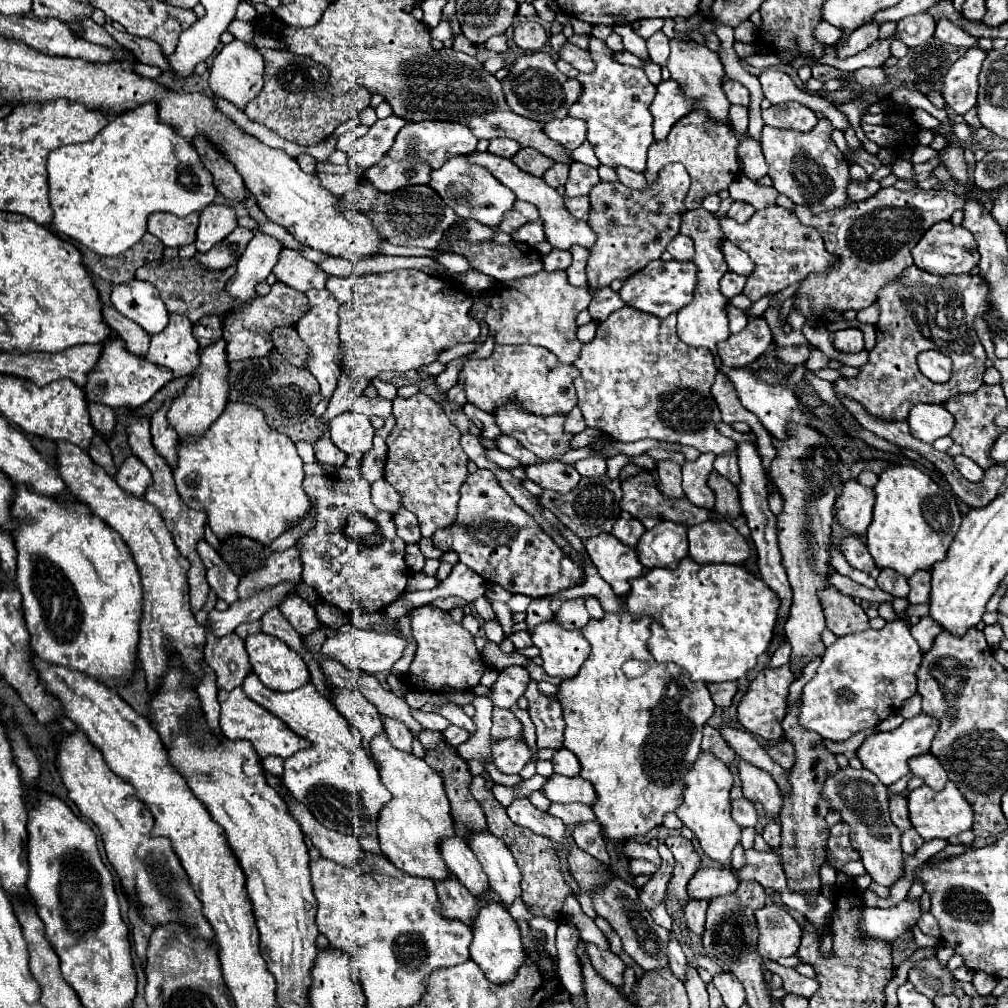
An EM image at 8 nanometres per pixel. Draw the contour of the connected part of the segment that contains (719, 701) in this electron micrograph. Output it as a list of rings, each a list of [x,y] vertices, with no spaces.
[[[709,683],[707,689],[717,707],[729,707],[731,699],[737,691],[737,683]]]

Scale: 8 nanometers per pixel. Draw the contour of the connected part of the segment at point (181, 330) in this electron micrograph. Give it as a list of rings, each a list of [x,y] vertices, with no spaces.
[[[171,313],[169,325],[151,337],[145,357],[155,365],[173,369],[175,377],[191,375],[191,371],[199,365],[199,343],[195,343],[191,329],[193,325],[185,315]]]

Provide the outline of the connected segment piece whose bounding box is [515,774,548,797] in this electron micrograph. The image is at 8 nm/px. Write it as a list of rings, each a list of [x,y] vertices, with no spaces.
[[[535,774],[532,778],[523,780],[521,783],[515,786],[524,786],[525,787],[525,796],[531,795],[535,790],[540,790],[544,784],[547,782],[548,778]]]

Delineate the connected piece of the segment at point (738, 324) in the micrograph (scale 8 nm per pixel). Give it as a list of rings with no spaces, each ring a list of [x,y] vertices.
[[[727,307],[727,315],[729,315],[729,329],[731,333],[739,333],[745,325],[747,325],[747,317],[741,309],[735,309],[735,307]]]

